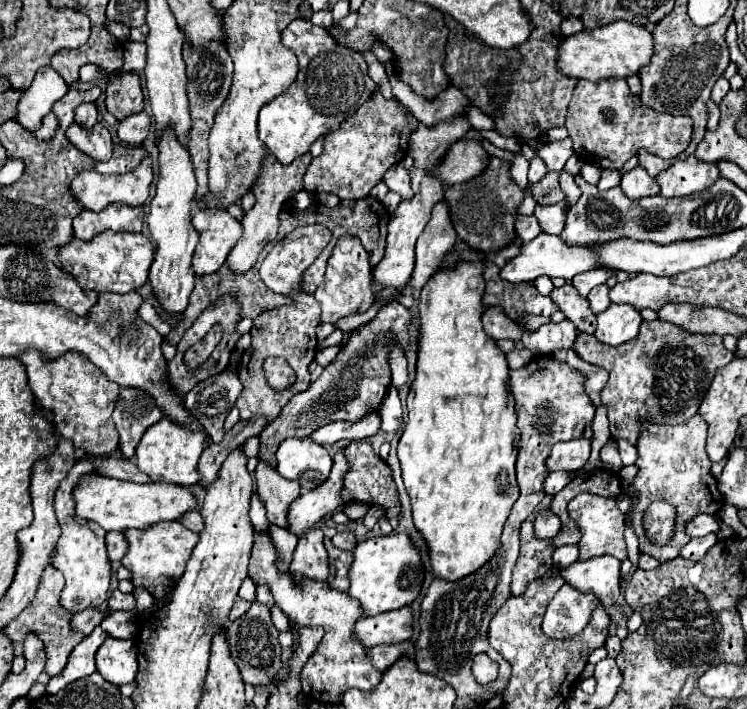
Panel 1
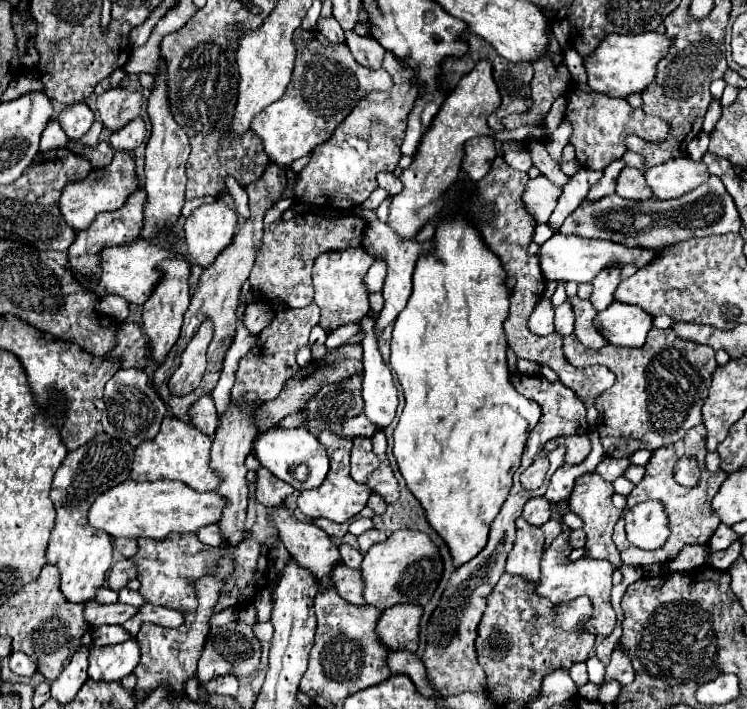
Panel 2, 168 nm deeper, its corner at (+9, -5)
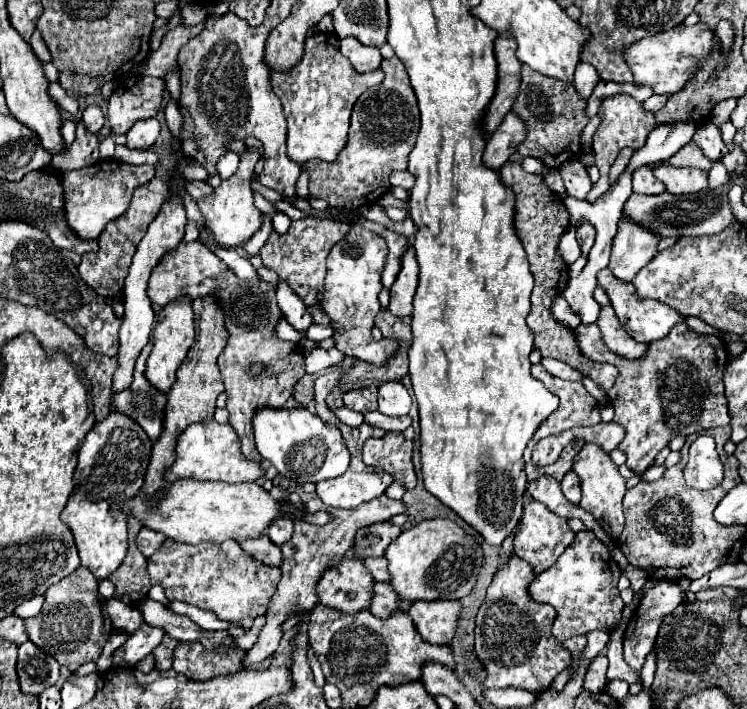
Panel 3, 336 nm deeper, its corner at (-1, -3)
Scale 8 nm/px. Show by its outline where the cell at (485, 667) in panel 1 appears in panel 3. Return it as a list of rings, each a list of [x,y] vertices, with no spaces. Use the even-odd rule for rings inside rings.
[[[512,557],[510,563],[496,573],[476,615],[476,655],[488,669],[486,687],[518,687],[530,693],[544,691],[552,679],[570,665],[570,653],[564,645],[556,645],[550,633],[556,611],[530,597],[528,587],[536,579],[534,569]]]

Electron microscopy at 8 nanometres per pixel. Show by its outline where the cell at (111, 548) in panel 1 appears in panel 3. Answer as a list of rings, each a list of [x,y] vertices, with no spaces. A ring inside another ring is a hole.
[[[140,529],[138,537],[136,537],[136,545],[138,549],[144,553],[144,557],[150,557],[154,551],[158,551],[158,547],[164,543],[164,535],[162,533],[156,533],[152,529]]]

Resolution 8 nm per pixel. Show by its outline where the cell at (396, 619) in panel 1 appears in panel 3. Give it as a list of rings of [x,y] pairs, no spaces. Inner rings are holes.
[[[416,601],[408,609],[416,631],[432,645],[446,645],[452,639],[458,613],[460,601]]]

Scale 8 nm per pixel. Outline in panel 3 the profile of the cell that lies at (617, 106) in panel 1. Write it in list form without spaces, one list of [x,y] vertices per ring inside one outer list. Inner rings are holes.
[[[614,95],[614,97],[606,97],[600,101],[600,109],[598,109],[598,115],[600,115],[600,127],[598,131],[594,133],[594,139],[592,139],[592,151],[594,151],[594,163],[598,165],[600,169],[600,181],[592,187],[590,195],[586,197],[588,201],[594,201],[598,199],[602,193],[608,191],[608,171],[614,163],[614,159],[618,157],[620,149],[624,147],[630,147],[630,149],[640,149],[648,137],[648,133],[656,127],[656,121],[654,121],[654,113],[650,111],[644,111],[642,105],[638,101],[634,101],[630,95]]]

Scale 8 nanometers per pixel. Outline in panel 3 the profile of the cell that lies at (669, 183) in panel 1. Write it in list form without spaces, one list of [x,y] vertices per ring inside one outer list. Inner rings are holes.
[[[662,165],[654,169],[654,175],[666,185],[668,193],[696,193],[708,187],[708,171],[694,167],[670,167]]]

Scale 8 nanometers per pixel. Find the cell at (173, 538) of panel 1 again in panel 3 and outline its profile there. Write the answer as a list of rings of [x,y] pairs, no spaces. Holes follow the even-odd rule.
[[[164,541],[164,545],[148,559],[152,585],[160,585],[168,599],[178,599],[196,605],[204,611],[214,611],[218,619],[252,627],[254,617],[264,615],[270,597],[280,581],[280,569],[272,569],[256,561],[236,541],[220,545],[180,545]]]

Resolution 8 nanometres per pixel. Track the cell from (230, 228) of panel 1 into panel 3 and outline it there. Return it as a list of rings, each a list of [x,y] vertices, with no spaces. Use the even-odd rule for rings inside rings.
[[[248,149],[244,155],[240,155],[238,171],[230,179],[222,181],[222,185],[214,191],[214,195],[198,201],[198,207],[204,215],[206,229],[212,235],[212,241],[224,249],[234,249],[236,245],[248,241],[262,225],[262,219],[260,219],[262,213],[254,207],[252,189],[250,189],[250,177],[254,173],[256,161],[258,161],[258,153],[254,149]]]

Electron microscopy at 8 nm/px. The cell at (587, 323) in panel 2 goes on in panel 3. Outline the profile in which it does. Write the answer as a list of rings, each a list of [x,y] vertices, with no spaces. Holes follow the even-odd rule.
[[[606,305],[606,307],[600,309],[600,317],[598,317],[596,325],[600,327],[604,345],[606,345],[612,353],[622,355],[622,357],[626,357],[626,359],[642,357],[642,355],[646,353],[646,347],[648,347],[648,345],[634,341],[634,339],[624,331],[624,327],[622,327],[620,321],[616,319],[616,313],[614,313],[614,309],[612,309],[610,305]]]

